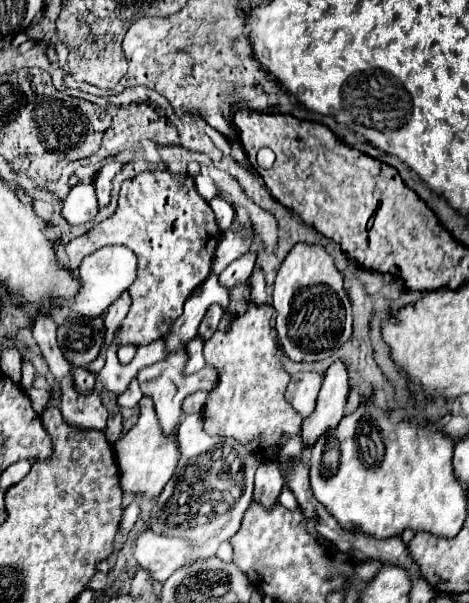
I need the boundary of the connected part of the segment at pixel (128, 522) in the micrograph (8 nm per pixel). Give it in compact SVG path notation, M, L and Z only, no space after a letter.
M135 496L133 504L131 504L129 508L125 508L125 512L123 512L123 520L121 520L121 524L119 524L119 530L121 530L123 534L129 534L131 528L135 526L135 522L137 522L137 516L139 516L139 504L137 504L137 498L139 498L139 496Z

